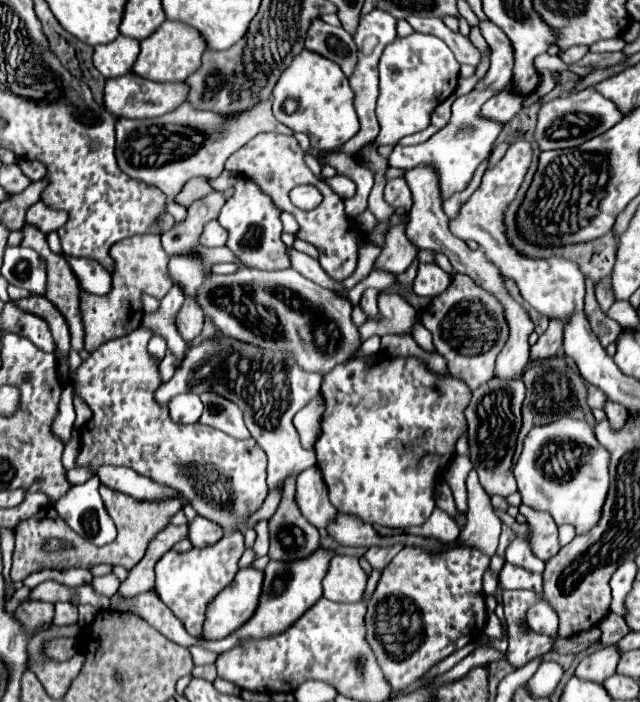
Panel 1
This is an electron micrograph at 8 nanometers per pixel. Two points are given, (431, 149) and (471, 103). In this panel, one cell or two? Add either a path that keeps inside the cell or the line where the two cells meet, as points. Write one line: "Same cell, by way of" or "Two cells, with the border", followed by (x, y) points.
Same cell, by way of (467, 139)

